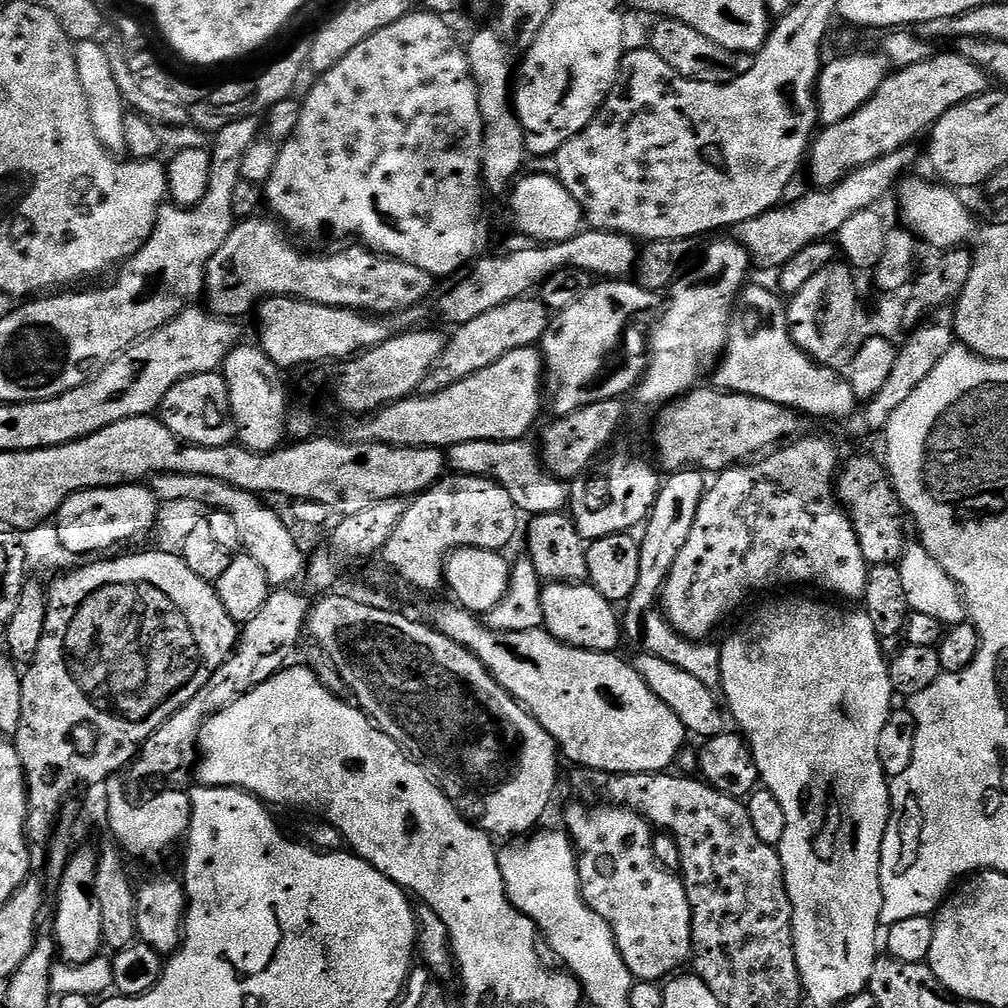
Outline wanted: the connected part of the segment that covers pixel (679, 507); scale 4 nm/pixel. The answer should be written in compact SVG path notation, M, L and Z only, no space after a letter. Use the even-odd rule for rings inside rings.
M689 466L683 470L673 471L669 476L672 477L669 480L667 477L660 485L658 498L642 528L644 536L639 537L642 559L638 569L638 586L634 586L634 594L630 594L626 602L628 617L625 615L622 620L627 635L629 632L630 635L639 637L644 617L657 607L666 578L678 559L678 552L682 550L682 546L686 546L686 538L690 538L690 530L694 530L694 518L698 514L706 491L705 473L695 467Z

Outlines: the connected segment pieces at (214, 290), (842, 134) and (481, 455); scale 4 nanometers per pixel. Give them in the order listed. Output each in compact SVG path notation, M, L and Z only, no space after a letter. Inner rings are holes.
M241 219L233 227L226 242L222 242L222 250L218 250L214 258L210 258L208 273L204 279L206 300L208 296L206 307L217 316L241 318L240 316L246 315L251 308L253 311L260 301L269 296L293 296L295 300L305 300L331 308L353 308L356 312L393 318L399 312L408 312L411 308L418 307L432 292L434 277L426 270L418 270L418 266L410 262L396 260L390 255L363 246L348 248L345 252L332 252L329 256L315 256L312 252L295 248L275 219L260 219Z
M955 50L941 56L929 55L927 60L909 68L893 71L877 90L874 98L838 124L825 127L810 148L812 180L817 189L827 190L845 180L852 172L899 148L909 147L915 136L929 131L942 114L954 106L989 91L990 77L974 62L962 58Z
M475 440L458 442L446 450L446 464L457 476L494 477L514 498L514 506L529 517L564 512L570 500L570 488L565 481L552 475L544 465L535 443L522 440ZM496 472L496 473L495 473Z

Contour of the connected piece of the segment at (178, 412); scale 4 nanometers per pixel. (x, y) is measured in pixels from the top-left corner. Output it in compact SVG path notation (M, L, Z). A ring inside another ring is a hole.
M219 371L203 372L178 382L160 403L158 419L178 438L198 446L226 446L237 439L234 414L230 410L230 390Z

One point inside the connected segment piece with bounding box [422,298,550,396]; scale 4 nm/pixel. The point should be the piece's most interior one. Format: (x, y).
(518, 324)

